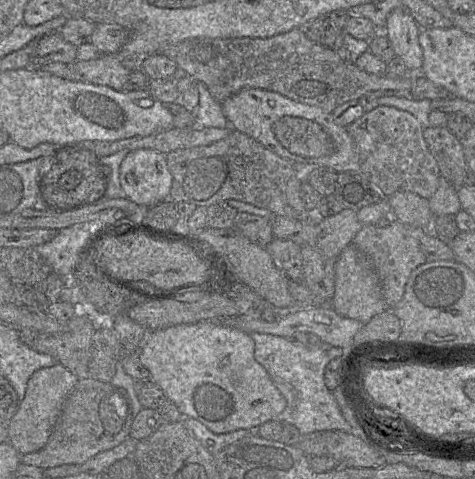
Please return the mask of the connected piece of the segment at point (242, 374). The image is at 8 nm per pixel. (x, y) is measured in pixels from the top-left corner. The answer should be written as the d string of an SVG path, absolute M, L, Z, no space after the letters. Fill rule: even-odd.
M200 321L147 331L138 357L149 371L150 379L175 404L182 417L196 419L213 433L224 434L239 429L256 431L263 423L277 420L286 407L285 398L267 371L255 360L254 348L255 343L250 334L218 321Z

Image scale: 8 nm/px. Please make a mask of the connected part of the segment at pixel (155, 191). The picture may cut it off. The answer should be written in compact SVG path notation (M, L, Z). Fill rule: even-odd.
M152 149L130 151L120 166L120 184L129 200L147 208L168 199L172 174L166 155Z

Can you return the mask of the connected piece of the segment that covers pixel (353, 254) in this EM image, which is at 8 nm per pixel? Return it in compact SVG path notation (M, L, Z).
M352 243L336 257L335 286L330 306L341 316L367 323L373 316L388 309L379 277L369 259Z

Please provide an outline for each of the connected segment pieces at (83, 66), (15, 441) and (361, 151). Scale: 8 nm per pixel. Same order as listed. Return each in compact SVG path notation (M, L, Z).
M104 53L97 59L76 60L74 63L84 81L95 85L108 86L117 91L123 90L131 73L123 66L118 54Z
M59 363L41 368L31 375L25 396L8 423L8 441L20 455L36 452L46 445L62 405L78 379L76 375Z
M380 105L369 112L365 112L347 126L347 129L357 147L357 154L360 159L359 174L374 184L384 197L388 197L397 191L409 191L429 199L435 193L441 174L424 139L424 129L413 114L395 107Z

